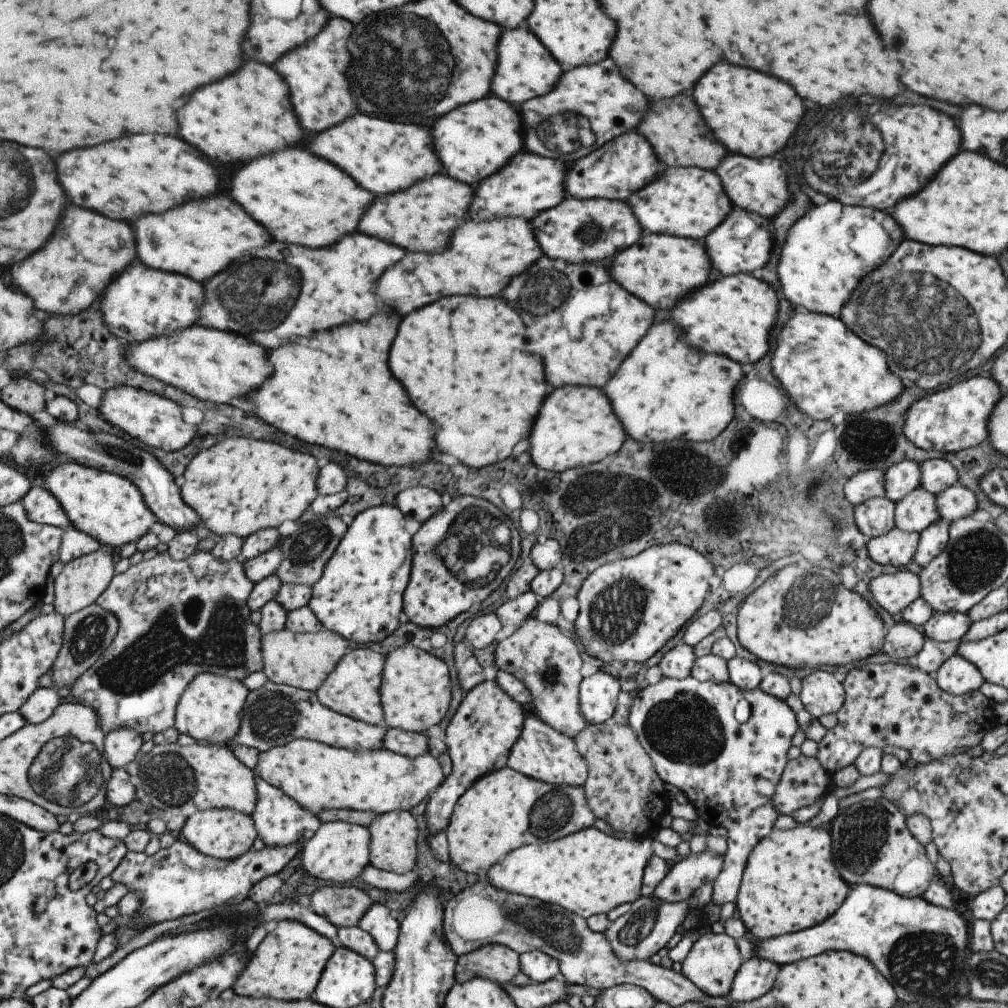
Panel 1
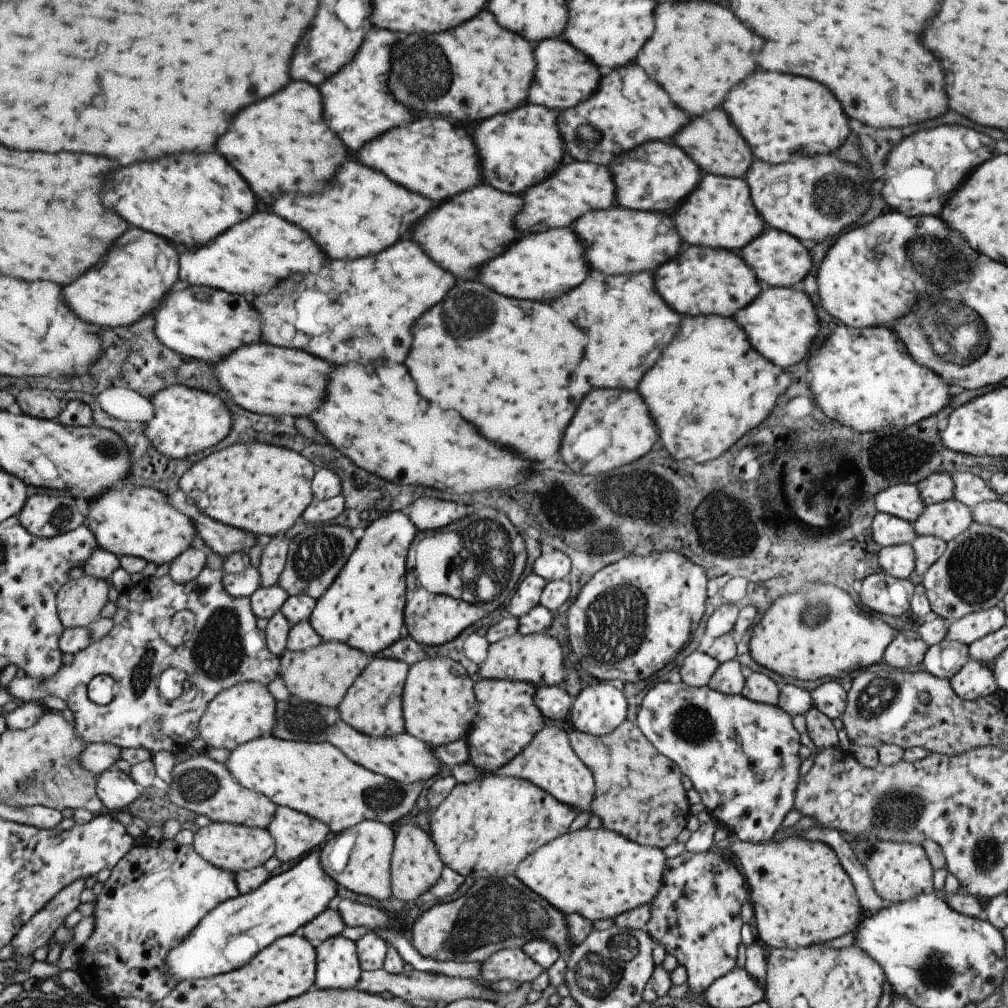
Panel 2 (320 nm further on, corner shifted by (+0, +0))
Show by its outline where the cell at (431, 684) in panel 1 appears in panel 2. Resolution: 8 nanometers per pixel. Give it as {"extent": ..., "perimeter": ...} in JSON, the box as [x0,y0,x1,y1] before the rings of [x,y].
{"extent":[401,657,477,749],"perimeter":[[[447,657],[423,659],[410,665],[401,697],[404,732],[428,744],[433,749],[457,741],[459,737],[464,737],[477,712],[476,700],[472,691],[474,683],[461,664]]]}

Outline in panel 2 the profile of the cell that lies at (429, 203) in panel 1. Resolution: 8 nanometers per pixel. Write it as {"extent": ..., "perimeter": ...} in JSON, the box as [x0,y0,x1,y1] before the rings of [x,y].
{"extent":[413,184,522,280],"perimeter":[[[480,184],[429,210],[419,226],[415,226],[413,240],[439,268],[449,270],[455,278],[467,276],[467,280],[471,280],[477,274],[477,266],[502,255],[520,237],[513,218],[522,209],[521,204],[521,195],[505,194],[489,184]]]}

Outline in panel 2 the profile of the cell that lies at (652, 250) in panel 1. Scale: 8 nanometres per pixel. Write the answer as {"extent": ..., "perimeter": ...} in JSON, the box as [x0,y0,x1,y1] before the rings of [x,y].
{"extent":[652,244,763,318],"perimeter":[[[684,244],[670,261],[652,272],[659,296],[679,314],[688,317],[717,315],[732,318],[763,289],[751,270],[736,252]]]}

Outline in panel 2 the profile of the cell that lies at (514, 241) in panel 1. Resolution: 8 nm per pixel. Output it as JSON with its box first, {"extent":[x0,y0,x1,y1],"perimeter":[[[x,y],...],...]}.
{"extent":[477,227,589,302],"perimeter":[[[563,227],[520,236],[502,255],[479,268],[477,280],[503,296],[547,302],[581,284],[589,270],[580,238],[570,227]]]}

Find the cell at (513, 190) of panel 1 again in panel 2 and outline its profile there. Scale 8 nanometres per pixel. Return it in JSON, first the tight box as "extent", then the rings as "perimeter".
{"extent":[515,161,617,234],"perimeter":[[[573,161],[561,165],[551,176],[525,190],[522,201],[523,208],[515,218],[515,228],[520,234],[542,233],[547,229],[570,227],[586,212],[617,206],[615,185],[610,170],[606,166],[587,161]]]}

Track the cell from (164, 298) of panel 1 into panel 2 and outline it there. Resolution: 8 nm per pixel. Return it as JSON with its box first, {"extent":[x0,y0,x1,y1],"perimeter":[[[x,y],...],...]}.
{"extent":[152,286,261,364],"perimeter":[[[189,286],[181,291],[169,290],[152,313],[152,331],[167,348],[185,358],[203,360],[208,364],[218,363],[245,344],[257,344],[261,338],[259,314],[243,296],[233,296],[223,290],[199,286]]]}

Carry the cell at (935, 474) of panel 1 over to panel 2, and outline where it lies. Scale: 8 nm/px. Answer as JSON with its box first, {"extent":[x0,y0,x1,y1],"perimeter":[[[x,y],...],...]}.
{"extent":[952,473,999,507],"perimeter":[[[952,473],[954,499],[966,507],[999,499],[998,494],[980,477],[971,473]]]}

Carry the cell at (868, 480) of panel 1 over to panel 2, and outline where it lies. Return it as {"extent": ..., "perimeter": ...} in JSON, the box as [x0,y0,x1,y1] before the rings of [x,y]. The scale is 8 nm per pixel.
{"extent":[873,484,927,523],"perimeter":[[[896,484],[873,496],[877,512],[912,523],[927,506],[914,484]]]}

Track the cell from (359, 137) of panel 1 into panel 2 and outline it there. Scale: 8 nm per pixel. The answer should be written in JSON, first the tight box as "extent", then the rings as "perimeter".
{"extent":[359,118,481,202],"perimeter":[[[421,118],[405,128],[389,129],[377,138],[359,150],[359,160],[433,202],[447,200],[481,184],[479,160],[469,134],[445,118]]]}

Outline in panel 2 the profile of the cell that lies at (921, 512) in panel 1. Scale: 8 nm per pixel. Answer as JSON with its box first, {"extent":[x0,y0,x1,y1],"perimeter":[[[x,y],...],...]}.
{"extent":[911,498,973,542],"perimeter":[[[953,498],[927,505],[911,524],[917,535],[933,535],[947,542],[973,522],[970,507]]]}

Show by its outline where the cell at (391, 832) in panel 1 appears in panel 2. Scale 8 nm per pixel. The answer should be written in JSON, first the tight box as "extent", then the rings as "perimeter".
{"extent":[390,825,444,902],"perimeter":[[[399,825],[394,834],[390,860],[390,889],[393,898],[403,902],[413,902],[426,897],[426,891],[438,880],[444,864],[437,854],[434,842],[418,825]]]}

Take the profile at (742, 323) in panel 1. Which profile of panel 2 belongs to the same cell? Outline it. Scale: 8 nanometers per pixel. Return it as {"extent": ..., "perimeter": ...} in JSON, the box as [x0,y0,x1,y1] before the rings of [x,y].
{"extent":[732,286,819,368],"perimeter":[[[763,286],[761,292],[732,319],[746,332],[751,346],[773,365],[789,368],[809,354],[819,323],[813,303],[803,291],[791,287]]]}

